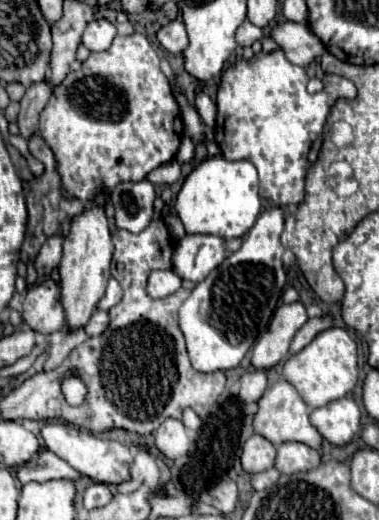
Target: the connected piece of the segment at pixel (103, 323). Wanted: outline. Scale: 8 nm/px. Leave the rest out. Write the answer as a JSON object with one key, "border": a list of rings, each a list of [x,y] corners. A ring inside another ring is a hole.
{"border":[[[97,310],[97,312],[89,318],[89,322],[87,322],[87,326],[85,326],[83,330],[87,332],[87,336],[99,336],[99,334],[105,332],[107,326],[109,326],[109,314]]]}

